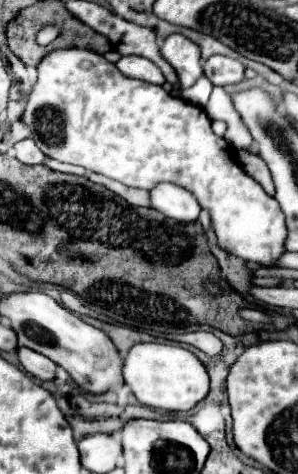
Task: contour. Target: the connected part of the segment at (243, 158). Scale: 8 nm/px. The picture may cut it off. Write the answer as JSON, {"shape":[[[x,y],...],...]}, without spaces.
{"shape":[[[240,151],[238,153],[238,159],[240,159],[240,165],[244,167],[244,171],[252,179],[256,179],[264,187],[264,191],[268,195],[274,195],[274,183],[272,183],[272,177],[270,177],[270,171],[268,171],[266,163],[258,155],[250,155],[246,151]]]}

